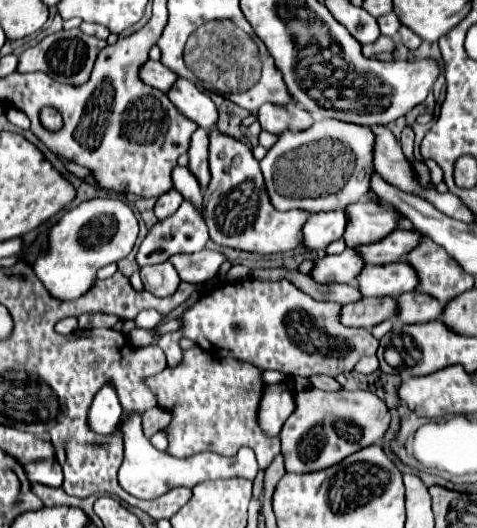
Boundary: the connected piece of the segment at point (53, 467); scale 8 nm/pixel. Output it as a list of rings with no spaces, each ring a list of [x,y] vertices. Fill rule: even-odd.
[[[55,458],[37,460],[33,464],[27,464],[25,472],[31,482],[39,482],[39,484],[45,484],[51,488],[59,488],[63,484],[63,472]]]

